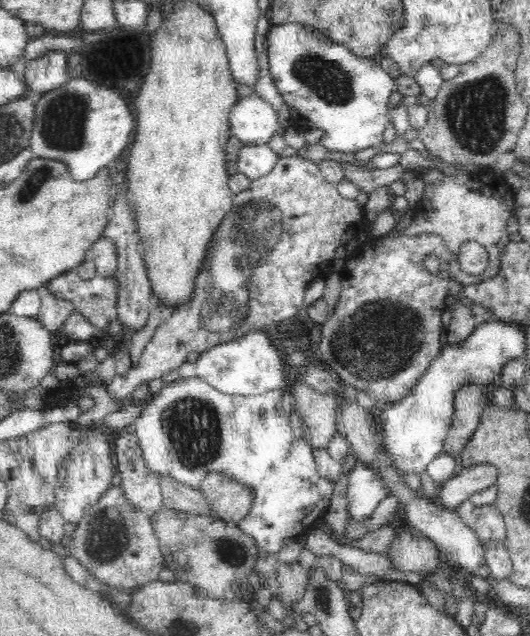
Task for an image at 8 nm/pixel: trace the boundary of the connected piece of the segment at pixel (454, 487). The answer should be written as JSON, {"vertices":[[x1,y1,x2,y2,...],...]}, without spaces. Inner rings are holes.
{"vertices":[[494,466,459,467,456,476,438,486,435,501,446,509,456,511,460,504,468,499,471,494,495,485,497,485,497,482]]}

